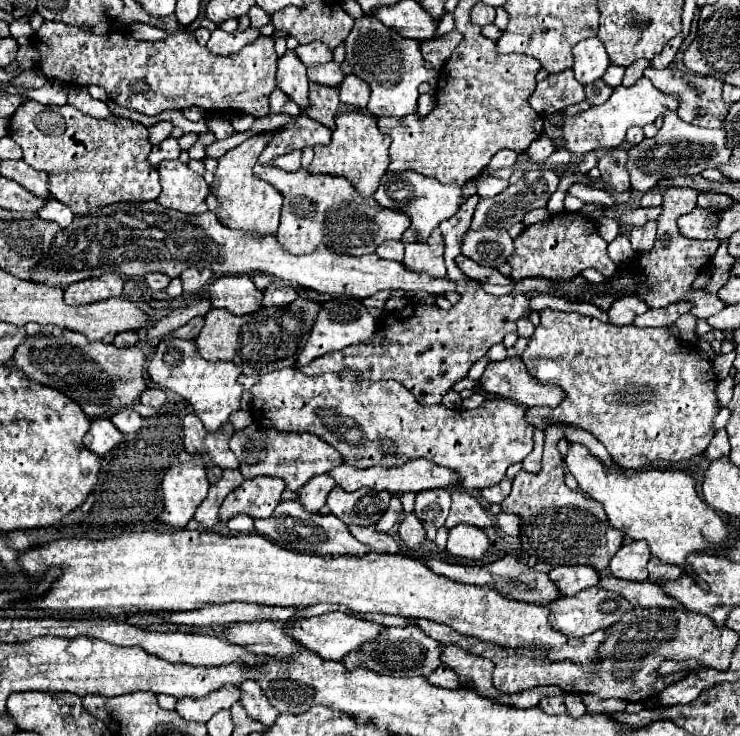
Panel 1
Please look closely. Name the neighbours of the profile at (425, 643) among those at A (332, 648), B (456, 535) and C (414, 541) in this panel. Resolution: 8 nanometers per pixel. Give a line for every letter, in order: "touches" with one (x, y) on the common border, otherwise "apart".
A: touches (365, 646)
B: apart
C: apart

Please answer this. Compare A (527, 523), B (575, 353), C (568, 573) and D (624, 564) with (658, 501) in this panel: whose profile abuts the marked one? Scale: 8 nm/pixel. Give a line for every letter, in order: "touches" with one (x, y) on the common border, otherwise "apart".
A: touches (604, 511)
B: touches (641, 468)
C: apart
D: touches (644, 541)

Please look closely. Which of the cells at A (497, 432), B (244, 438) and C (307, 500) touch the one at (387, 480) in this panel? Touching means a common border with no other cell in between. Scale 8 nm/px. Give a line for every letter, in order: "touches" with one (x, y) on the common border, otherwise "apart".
A: touches (406, 462)
B: touches (336, 466)
C: touches (331, 478)

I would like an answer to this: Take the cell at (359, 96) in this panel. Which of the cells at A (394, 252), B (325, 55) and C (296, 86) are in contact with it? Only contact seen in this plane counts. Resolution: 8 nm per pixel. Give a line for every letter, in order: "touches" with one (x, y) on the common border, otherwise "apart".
A: apart
B: apart
C: apart

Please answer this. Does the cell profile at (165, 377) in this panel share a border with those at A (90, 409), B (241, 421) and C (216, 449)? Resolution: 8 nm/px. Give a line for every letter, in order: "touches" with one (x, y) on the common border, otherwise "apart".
A: touches (147, 376)
B: touches (233, 412)
C: touches (205, 427)

